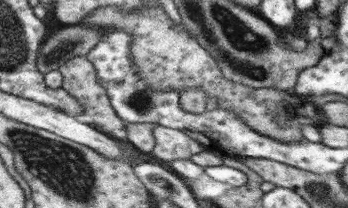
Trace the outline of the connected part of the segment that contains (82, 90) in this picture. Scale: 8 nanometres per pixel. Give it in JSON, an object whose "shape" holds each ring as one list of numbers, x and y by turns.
{"shape":[[86,57,73,58,58,71,63,81,60,88,84,109,82,119,109,136,125,128,120,117,109,105,105,88,100,85,96,76,95,66]]}

